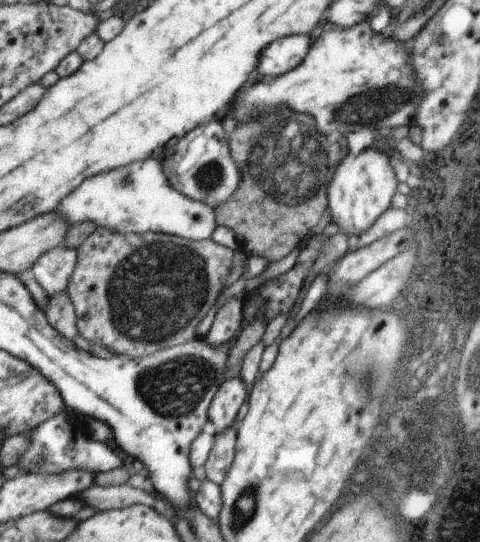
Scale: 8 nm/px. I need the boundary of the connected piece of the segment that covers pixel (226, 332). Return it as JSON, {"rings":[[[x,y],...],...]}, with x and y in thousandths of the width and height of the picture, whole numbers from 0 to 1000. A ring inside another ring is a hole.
{"rings":[[[479,552],[454,577],[450,596],[438,611],[438,618],[429,622],[429,629],[438,629],[446,640],[467,640],[475,633],[492,633],[496,618],[508,607],[508,566],[513,566],[513,552]]]}

